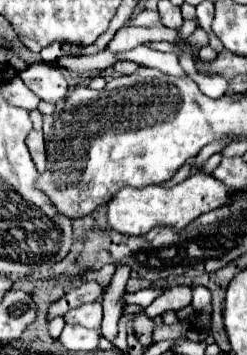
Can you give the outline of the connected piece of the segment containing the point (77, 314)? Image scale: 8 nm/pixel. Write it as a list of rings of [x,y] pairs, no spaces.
[[[96,301],[96,303],[86,303],[78,309],[70,309],[70,313],[64,315],[64,321],[88,329],[98,329],[102,323],[102,305]]]

